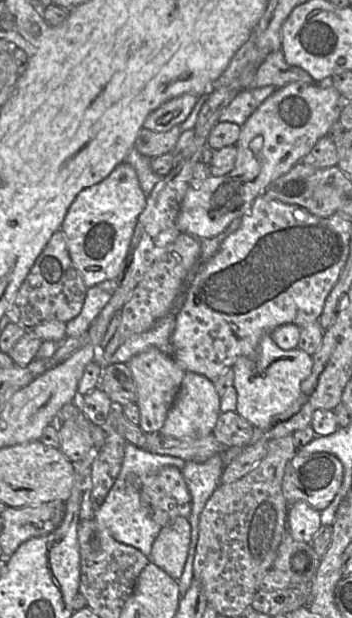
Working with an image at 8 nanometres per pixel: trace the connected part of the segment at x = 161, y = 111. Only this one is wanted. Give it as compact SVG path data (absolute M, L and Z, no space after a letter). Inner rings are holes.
M185 94L163 103L149 114L143 123L143 128L164 132L180 125L188 118L198 99L196 95Z

